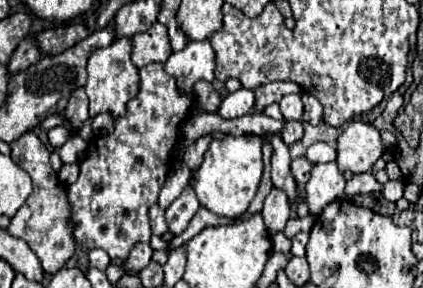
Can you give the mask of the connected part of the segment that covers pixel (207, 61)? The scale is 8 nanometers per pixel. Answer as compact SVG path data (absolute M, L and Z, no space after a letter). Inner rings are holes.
M209 39L189 41L183 51L173 53L165 61L165 69L179 81L181 89L191 89L191 93L193 93L193 83L199 79L213 83L215 81L215 51Z

